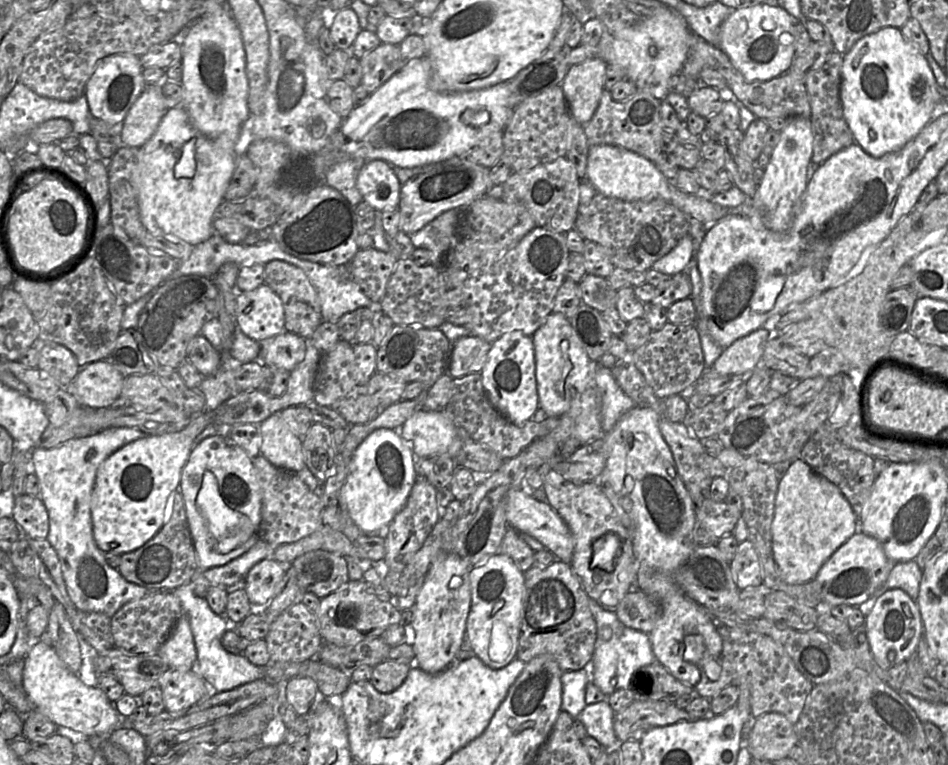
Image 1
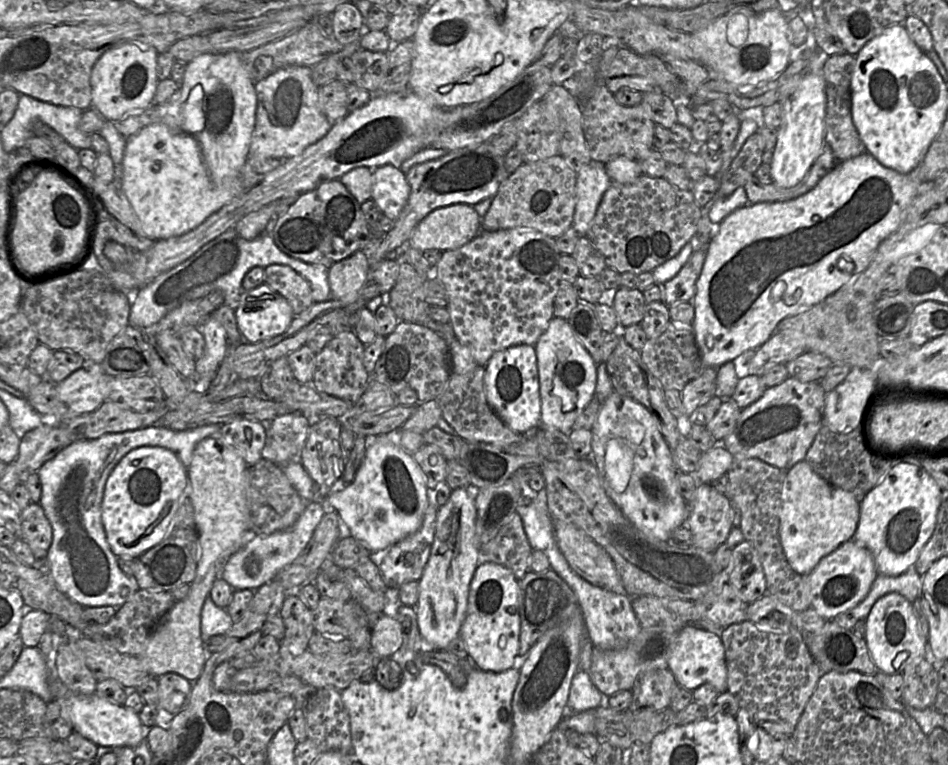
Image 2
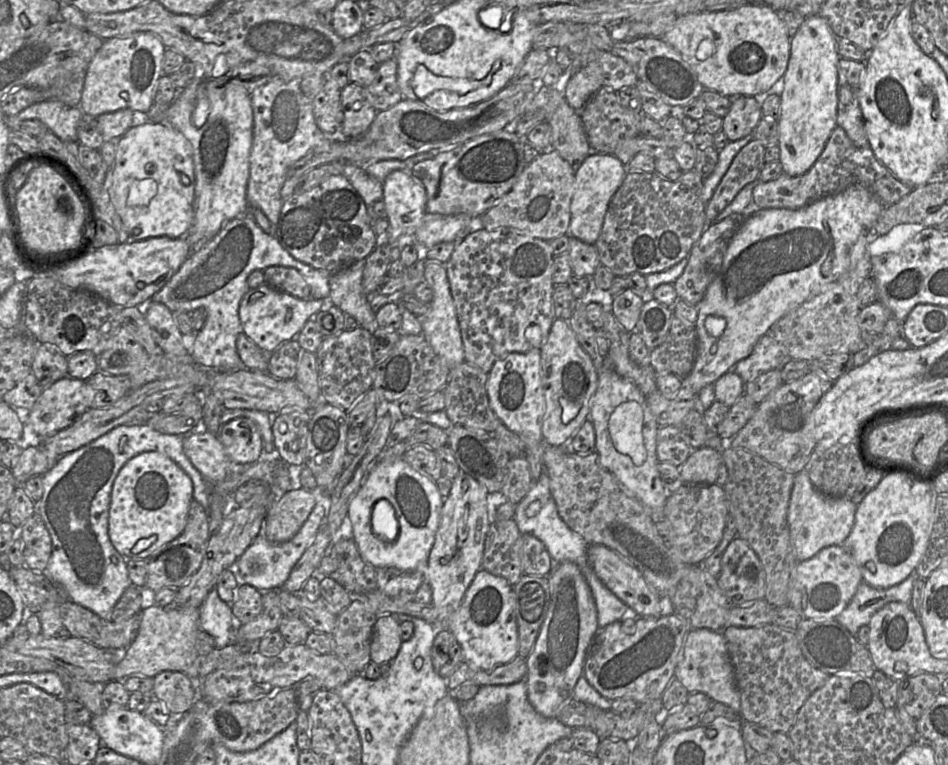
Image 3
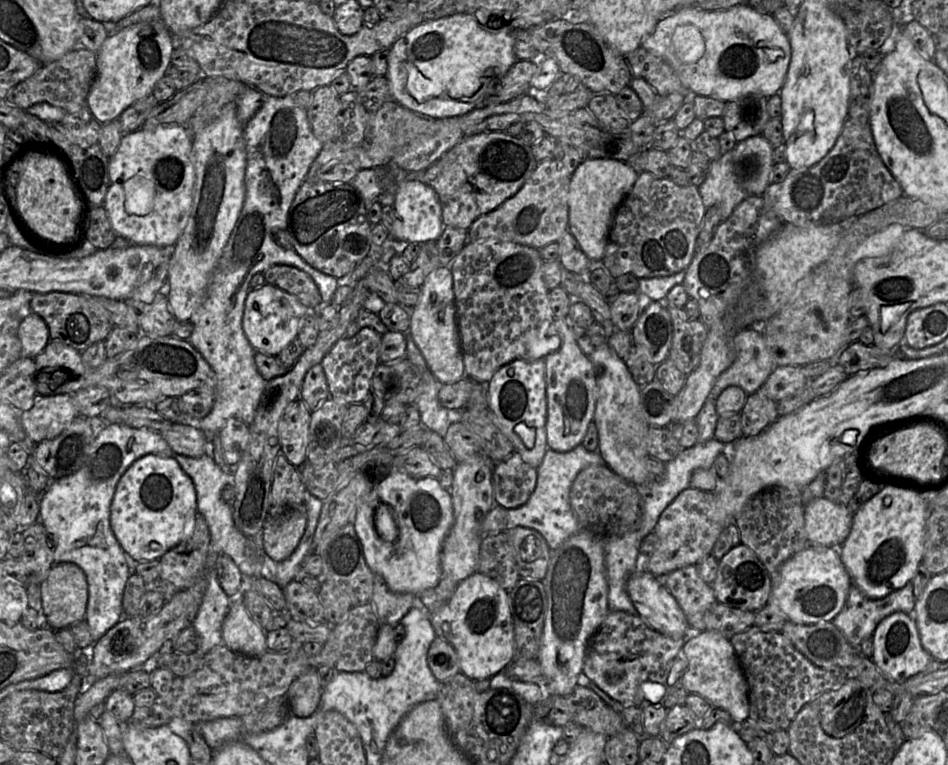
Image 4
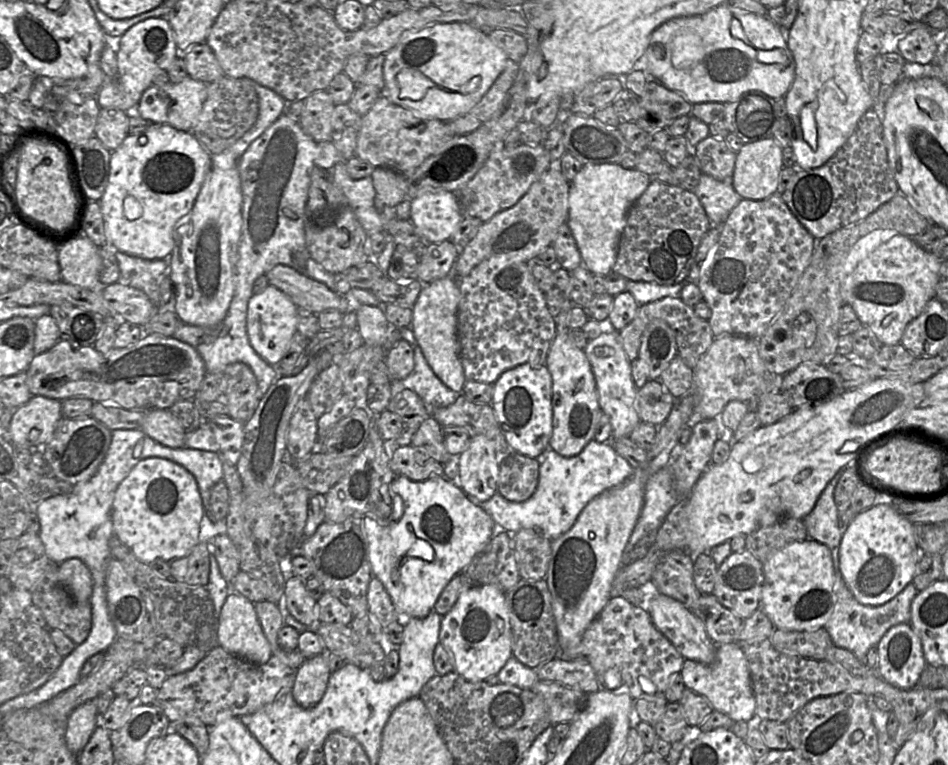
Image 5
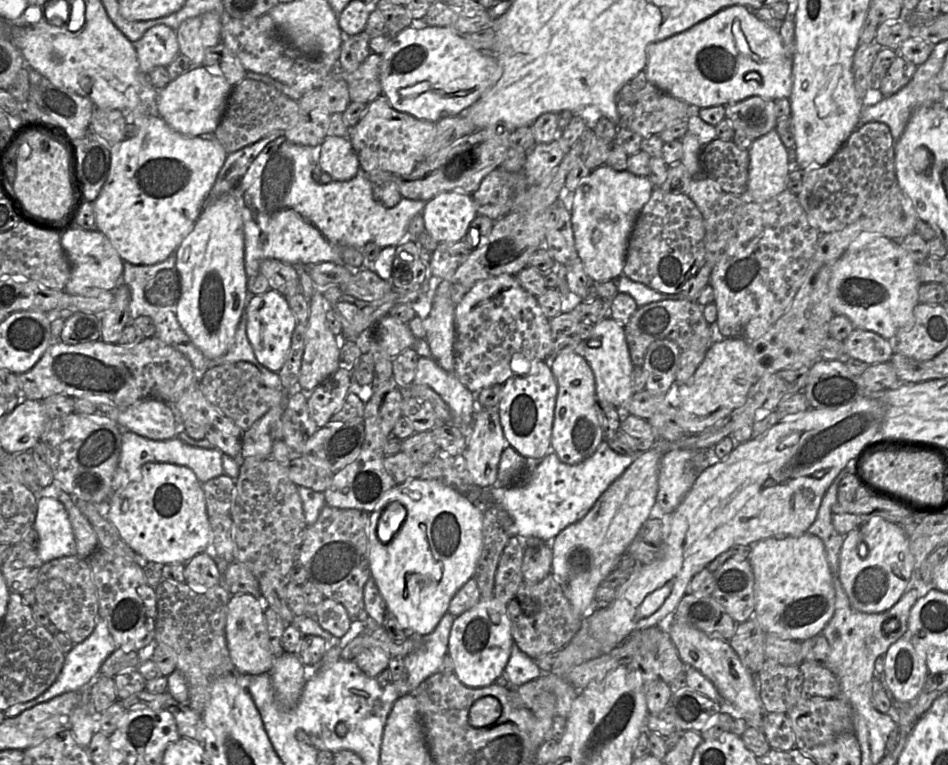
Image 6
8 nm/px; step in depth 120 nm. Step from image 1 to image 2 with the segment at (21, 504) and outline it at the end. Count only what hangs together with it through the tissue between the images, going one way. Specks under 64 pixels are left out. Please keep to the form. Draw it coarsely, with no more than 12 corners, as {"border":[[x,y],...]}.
{"border":[[39,503],[20,513],[22,540],[45,561],[52,527]]}

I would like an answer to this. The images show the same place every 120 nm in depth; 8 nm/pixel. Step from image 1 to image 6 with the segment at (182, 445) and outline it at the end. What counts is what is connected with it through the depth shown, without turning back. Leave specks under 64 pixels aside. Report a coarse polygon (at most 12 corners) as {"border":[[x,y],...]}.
{"border":[[143,464],[105,503],[149,562],[185,564],[212,543],[187,466]]}

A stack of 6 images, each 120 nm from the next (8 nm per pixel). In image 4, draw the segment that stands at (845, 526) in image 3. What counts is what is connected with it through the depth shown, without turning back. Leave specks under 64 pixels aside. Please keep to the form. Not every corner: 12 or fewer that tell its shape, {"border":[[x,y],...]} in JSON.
{"border":[[825,496],[804,507],[810,545],[843,545],[854,514]]}

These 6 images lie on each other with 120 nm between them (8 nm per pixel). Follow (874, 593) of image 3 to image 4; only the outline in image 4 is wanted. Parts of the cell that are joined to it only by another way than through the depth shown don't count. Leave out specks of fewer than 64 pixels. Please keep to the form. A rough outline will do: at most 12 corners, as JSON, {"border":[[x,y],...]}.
{"border":[[912,582],[882,599],[852,584],[831,622],[851,646],[895,612],[913,615]]}

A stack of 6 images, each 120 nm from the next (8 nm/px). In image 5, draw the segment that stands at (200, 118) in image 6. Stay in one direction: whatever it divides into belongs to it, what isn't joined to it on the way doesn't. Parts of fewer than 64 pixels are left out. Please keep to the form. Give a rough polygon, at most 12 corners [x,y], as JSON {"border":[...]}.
{"border":[[192,77],[150,86],[135,111],[192,132],[207,84]]}

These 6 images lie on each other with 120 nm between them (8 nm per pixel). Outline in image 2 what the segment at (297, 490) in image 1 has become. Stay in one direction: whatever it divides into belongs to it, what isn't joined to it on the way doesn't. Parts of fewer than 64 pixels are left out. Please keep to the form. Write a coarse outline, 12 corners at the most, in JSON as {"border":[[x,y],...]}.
{"border":[[280,466],[247,468],[250,535],[288,529],[309,503]]}

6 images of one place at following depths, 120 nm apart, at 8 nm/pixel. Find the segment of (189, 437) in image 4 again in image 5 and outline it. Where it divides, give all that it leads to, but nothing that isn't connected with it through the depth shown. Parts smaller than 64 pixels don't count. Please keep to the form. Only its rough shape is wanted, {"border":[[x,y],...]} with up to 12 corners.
{"border":[[169,409],[146,411],[141,430],[169,448],[186,430]]}

